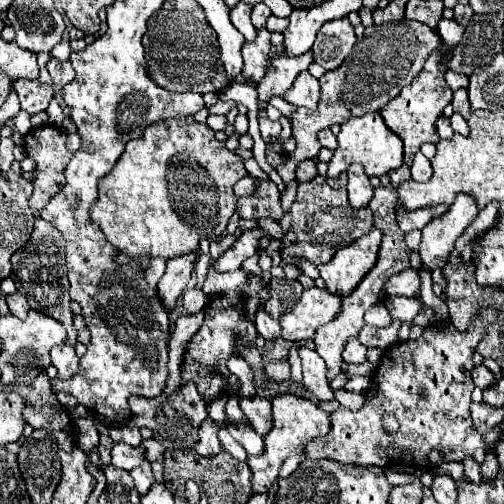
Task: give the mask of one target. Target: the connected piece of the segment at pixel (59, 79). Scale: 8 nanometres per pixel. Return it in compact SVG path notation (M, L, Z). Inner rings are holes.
M52 59L48 65L46 65L46 69L48 69L48 73L50 73L50 77L52 77L52 83L54 85L66 85L66 83L70 83L72 79L74 79L74 69L72 69L72 65L70 65L70 61L56 61L56 59Z

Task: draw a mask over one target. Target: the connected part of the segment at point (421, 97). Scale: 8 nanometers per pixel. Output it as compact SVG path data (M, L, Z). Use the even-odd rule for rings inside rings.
M442 41L440 49L436 53L432 53L432 57L428 57L428 61L424 63L420 77L416 77L416 81L412 81L412 85L406 85L398 93L398 97L394 97L392 101L388 101L388 105L384 105L384 109L380 109L380 117L386 123L386 127L390 131L396 131L404 143L404 165L400 169L396 169L394 175L390 175L390 181L394 185L402 183L402 179L410 179L410 165L412 165L412 159L418 153L422 143L426 143L426 141L438 143L440 141L440 137L434 129L434 121L442 115L444 107L452 101L452 95L454 95L454 91L444 81L444 73L448 69L450 59L452 59L452 47L448 47ZM440 53L446 53L446 59L442 59Z

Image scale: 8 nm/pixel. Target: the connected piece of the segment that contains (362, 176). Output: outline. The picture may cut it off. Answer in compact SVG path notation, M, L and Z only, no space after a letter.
M352 165L348 169L348 199L354 209L366 207L374 197L374 187L370 185L368 175L362 165Z

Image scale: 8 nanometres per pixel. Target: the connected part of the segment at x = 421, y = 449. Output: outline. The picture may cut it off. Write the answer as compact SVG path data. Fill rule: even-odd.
M482 311L464 333L452 325L430 325L420 339L392 345L384 353L384 359L380 359L376 375L372 375L366 405L354 413L338 407L332 413L330 433L308 443L306 457L314 461L332 459L362 467L408 465L418 469L436 469L448 461L462 461L466 455L482 463L488 447L494 449L494 445L484 443L482 435L470 421L470 395L474 389L470 371L474 367L472 355L476 345L494 319L496 315ZM384 413L392 413L400 421L396 435L382 431Z

